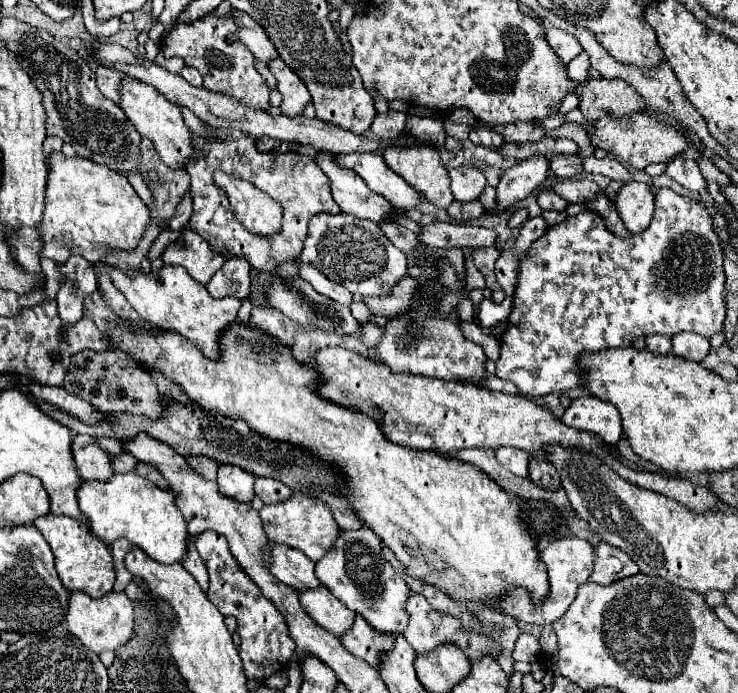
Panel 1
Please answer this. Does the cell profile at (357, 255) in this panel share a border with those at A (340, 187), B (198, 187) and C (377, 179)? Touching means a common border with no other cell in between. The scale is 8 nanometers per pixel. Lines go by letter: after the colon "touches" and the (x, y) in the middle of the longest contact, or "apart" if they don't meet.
A: touches (359, 217)
B: touches (309, 221)
C: apart

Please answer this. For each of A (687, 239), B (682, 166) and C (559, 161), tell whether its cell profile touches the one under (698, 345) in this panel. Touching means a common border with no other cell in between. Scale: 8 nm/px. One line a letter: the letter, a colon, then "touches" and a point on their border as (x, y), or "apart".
A: touches (691, 332)
B: apart
C: apart

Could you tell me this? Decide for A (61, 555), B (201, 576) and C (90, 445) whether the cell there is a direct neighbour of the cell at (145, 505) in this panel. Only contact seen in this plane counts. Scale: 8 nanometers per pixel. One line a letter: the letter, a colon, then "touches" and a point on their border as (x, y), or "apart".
A: touches (95, 534)
B: touches (184, 549)
C: touches (96, 480)

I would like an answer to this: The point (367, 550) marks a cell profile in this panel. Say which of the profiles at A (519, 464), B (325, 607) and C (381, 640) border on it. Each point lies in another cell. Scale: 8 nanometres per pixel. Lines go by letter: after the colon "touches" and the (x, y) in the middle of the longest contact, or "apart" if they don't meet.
A: apart
B: touches (338, 598)
C: touches (373, 626)

